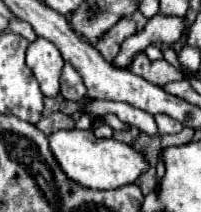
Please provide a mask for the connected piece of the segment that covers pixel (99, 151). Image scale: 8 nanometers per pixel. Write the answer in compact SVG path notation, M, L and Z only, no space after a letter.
M59 130L49 136L49 144L51 144L51 150L53 150L59 166L63 168L63 172L71 180L75 180L87 188L115 190L119 186L133 184L143 172L149 170L149 162L145 158L143 150L137 150L135 146L117 142L113 138L99 140L93 136L91 130L87 130L87 132L85 130Z

